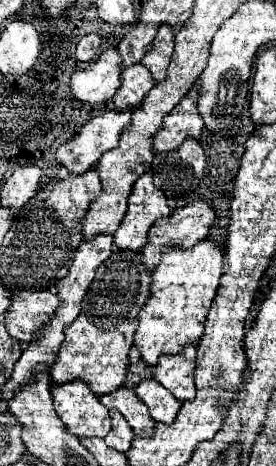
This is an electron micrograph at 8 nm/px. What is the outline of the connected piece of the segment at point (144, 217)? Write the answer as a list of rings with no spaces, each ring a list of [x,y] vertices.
[[[149,172],[141,174],[129,196],[129,210],[113,234],[113,242],[119,248],[141,250],[147,244],[149,228],[163,216],[171,214],[167,198],[155,188]]]

